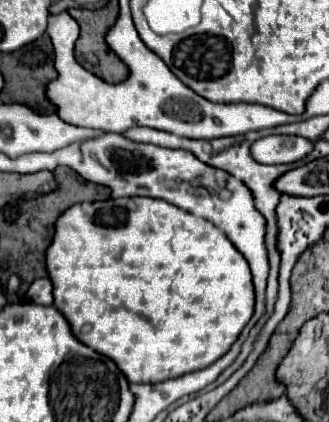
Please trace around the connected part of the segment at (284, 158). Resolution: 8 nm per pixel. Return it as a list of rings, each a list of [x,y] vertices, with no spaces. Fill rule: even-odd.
[[[268,135],[250,147],[250,155],[264,165],[296,163],[312,151],[312,141],[296,135]]]

